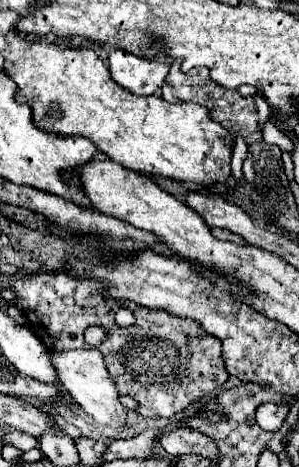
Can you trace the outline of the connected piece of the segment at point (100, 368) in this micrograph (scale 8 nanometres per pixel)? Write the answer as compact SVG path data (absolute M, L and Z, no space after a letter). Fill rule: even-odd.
M73 349L63 353L51 353L51 361L59 373L59 383L69 391L75 403L79 403L97 423L107 427L119 427L127 423L127 409L119 401L115 381L105 369L103 355L97 349Z

